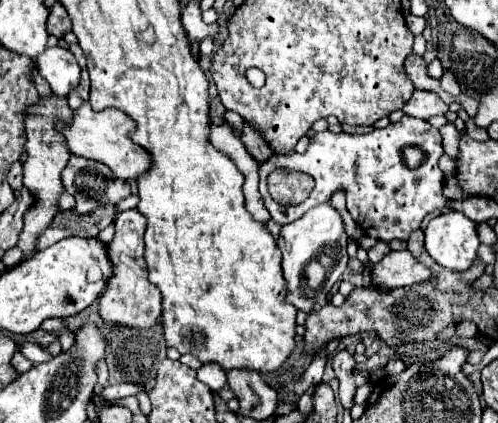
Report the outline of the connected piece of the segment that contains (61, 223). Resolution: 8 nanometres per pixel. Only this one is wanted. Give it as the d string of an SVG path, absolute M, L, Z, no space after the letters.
M101 206L91 214L75 214L75 212L61 212L51 220L51 226L37 238L37 250L53 246L55 242L81 236L81 238L95 238L103 228L113 224L117 218L115 206Z

